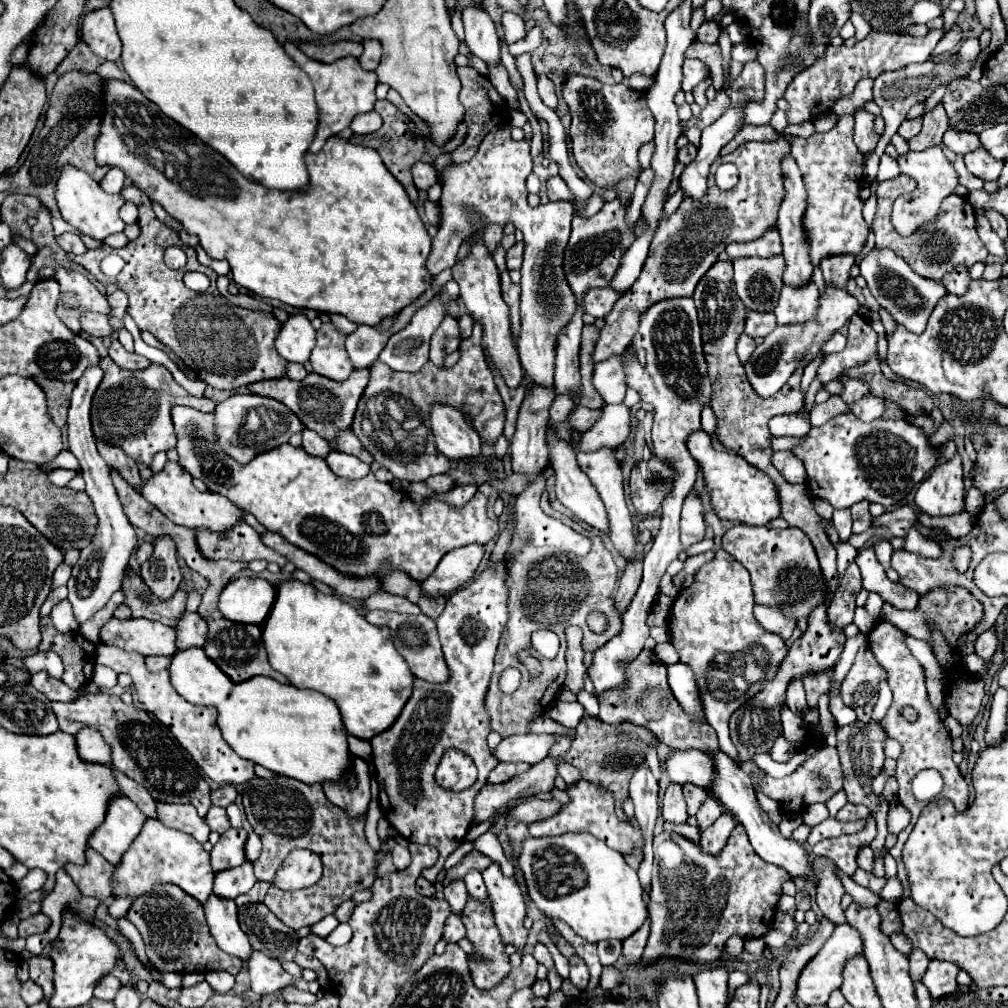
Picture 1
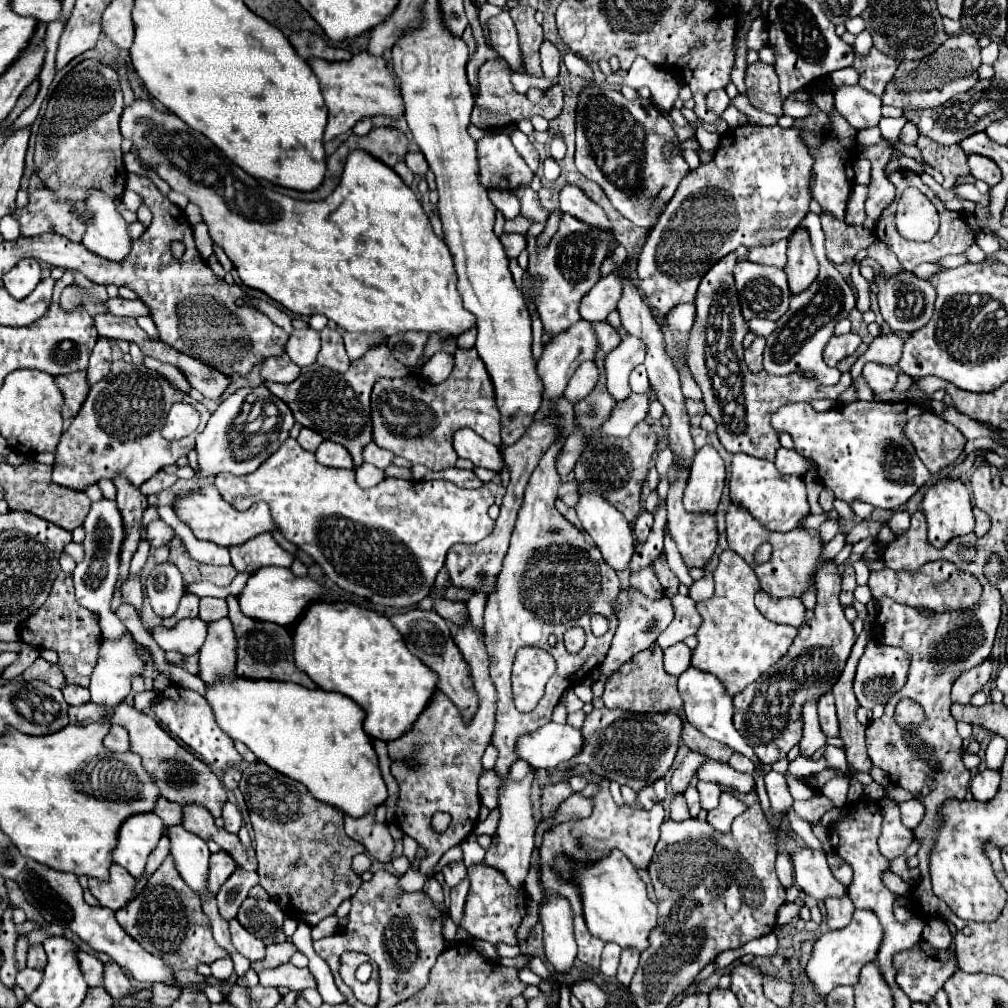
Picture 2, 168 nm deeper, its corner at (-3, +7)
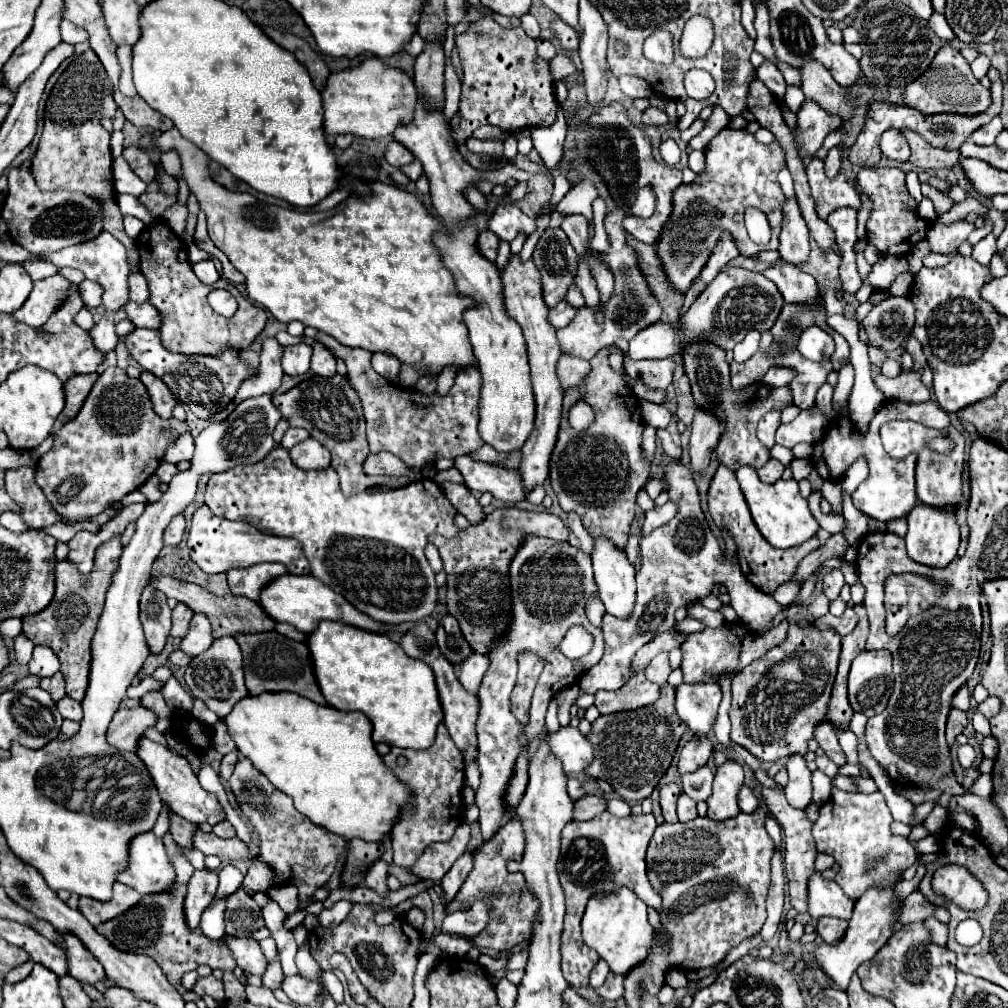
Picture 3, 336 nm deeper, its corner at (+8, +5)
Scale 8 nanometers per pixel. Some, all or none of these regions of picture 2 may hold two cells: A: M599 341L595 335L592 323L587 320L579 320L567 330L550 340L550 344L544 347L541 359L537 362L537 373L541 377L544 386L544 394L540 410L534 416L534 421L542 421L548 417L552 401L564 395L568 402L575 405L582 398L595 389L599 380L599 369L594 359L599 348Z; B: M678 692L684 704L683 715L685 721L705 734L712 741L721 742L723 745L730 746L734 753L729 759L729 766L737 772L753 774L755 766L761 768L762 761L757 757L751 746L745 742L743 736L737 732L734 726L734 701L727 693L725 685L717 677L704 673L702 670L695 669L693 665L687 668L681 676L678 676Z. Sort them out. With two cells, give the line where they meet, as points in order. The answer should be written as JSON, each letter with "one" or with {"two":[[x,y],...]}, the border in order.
{"A":{"two":[[593,361],[583,361],[574,370],[566,382],[564,394]]},"B":{"two":[[734,752],[738,751],[755,765]]}}

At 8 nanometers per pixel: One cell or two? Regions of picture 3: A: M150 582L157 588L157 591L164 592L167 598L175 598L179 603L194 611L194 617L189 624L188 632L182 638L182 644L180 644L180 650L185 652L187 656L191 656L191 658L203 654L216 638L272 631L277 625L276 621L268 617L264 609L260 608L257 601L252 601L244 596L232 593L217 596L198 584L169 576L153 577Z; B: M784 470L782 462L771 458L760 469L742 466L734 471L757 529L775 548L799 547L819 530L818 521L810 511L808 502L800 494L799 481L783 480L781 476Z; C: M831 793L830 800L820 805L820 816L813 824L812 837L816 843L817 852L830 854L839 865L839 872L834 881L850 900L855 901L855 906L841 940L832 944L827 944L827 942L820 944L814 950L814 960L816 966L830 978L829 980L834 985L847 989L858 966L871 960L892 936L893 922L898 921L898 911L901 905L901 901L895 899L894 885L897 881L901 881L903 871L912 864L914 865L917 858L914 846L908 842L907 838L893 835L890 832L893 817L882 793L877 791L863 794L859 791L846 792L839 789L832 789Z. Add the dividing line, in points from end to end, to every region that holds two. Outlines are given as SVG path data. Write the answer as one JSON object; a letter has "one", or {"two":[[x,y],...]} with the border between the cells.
{"A":{"two":[[194,613],[200,612],[207,618],[211,627],[211,635],[214,639]]},"B":{"two":[[757,469],[757,475],[766,483],[771,483],[780,476]]},"C":{"two":[[893,887],[868,888],[855,901]]}}

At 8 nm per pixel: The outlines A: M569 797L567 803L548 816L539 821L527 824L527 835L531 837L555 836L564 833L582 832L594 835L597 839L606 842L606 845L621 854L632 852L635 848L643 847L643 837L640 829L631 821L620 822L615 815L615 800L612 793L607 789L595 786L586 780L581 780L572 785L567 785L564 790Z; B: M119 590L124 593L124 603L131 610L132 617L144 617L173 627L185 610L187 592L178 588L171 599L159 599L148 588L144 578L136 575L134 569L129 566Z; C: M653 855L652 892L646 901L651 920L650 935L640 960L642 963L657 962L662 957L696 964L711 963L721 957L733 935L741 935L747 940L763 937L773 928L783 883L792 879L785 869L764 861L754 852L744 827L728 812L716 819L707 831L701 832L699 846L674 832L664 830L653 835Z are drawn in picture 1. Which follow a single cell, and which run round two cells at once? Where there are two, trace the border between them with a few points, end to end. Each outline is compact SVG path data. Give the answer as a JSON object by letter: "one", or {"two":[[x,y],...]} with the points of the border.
{"A":"one","B":"one","C":{"two":[[737,823],[729,834],[725,845],[714,855],[709,855],[699,845]]}}

